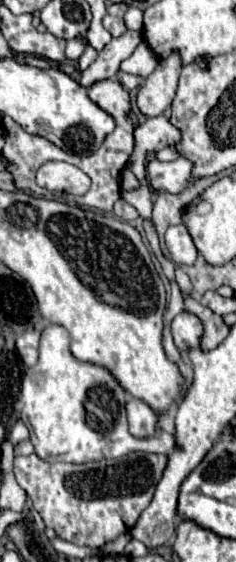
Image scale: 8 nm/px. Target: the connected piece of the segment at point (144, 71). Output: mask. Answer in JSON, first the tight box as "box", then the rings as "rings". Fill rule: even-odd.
{"box":[120,43,158,79],"rings":[[[140,43],[136,51],[120,63],[120,71],[142,79],[146,79],[156,67],[158,67],[158,61],[154,61],[154,55],[150,53],[150,49],[146,49],[146,43]]]}

